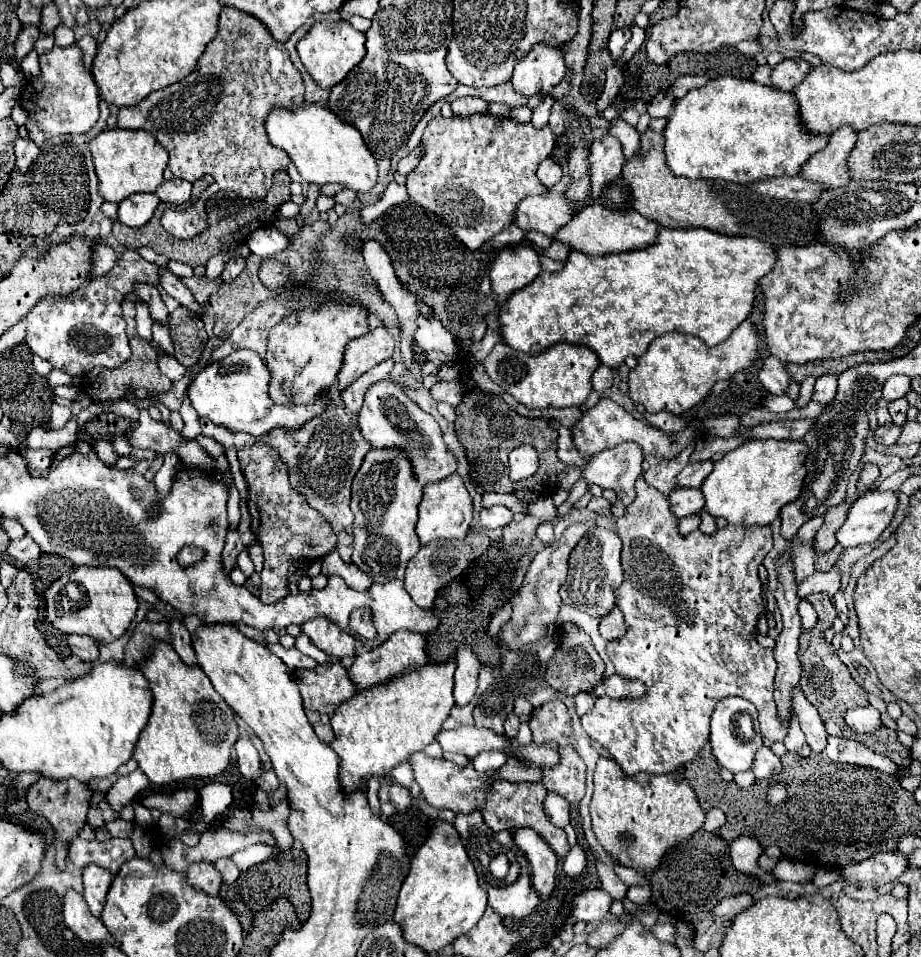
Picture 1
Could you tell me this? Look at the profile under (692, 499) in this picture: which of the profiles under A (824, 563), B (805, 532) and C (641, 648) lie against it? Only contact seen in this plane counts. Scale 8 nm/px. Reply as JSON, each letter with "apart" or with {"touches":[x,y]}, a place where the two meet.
{"A":"apart","B":"apart","C":{"touches":[671,508]}}

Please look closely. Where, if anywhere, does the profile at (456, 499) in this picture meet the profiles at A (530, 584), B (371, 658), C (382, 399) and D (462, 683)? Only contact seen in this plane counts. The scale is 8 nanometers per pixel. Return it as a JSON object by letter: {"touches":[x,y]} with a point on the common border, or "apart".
{"A":"apart","B":"apart","C":{"touches":[441,480]},"D":"apart"}

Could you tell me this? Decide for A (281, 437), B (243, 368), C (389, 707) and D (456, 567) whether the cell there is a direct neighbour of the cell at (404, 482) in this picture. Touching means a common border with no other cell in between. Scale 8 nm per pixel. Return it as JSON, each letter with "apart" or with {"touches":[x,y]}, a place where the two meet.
{"A":{"touches":[351,508]},"B":"apart","C":"apart","D":{"touches":[407,563]}}

